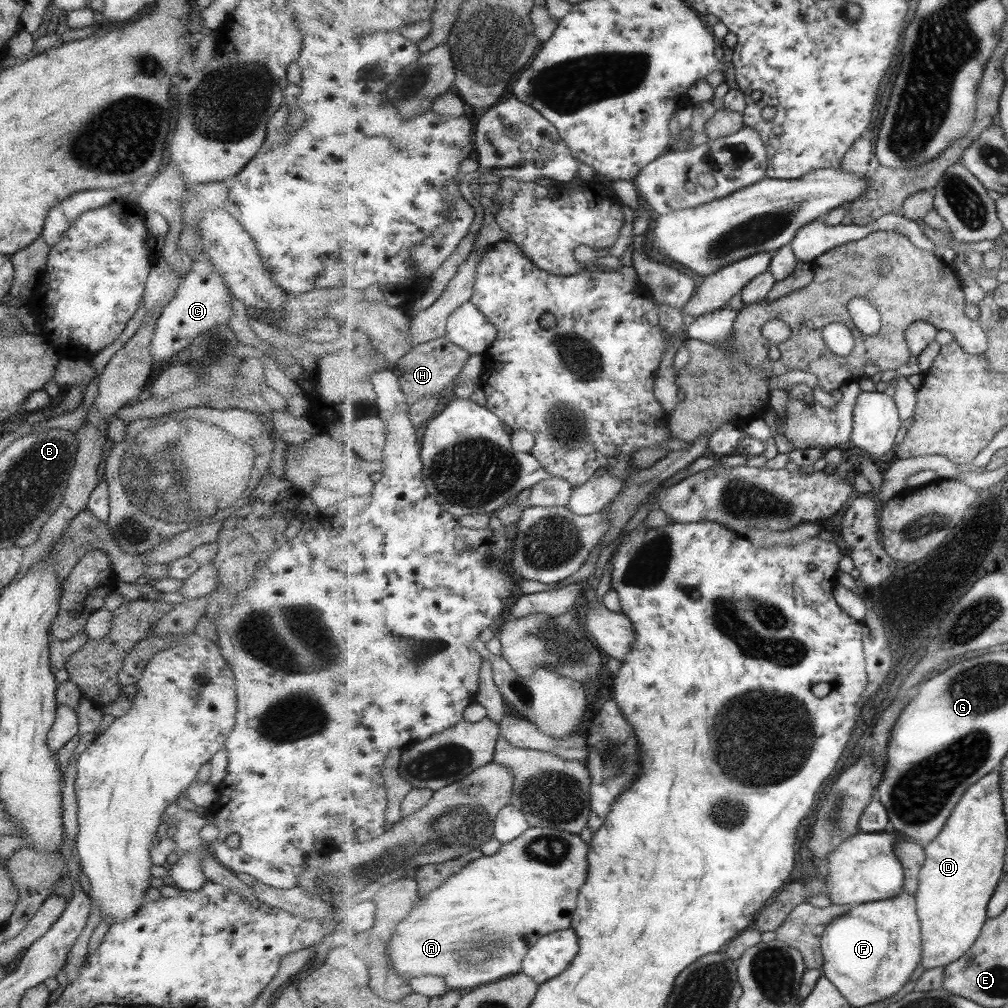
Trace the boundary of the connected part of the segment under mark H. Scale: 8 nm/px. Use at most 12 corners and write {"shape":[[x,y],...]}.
{"shape":[[448,337],[414,347],[397,364],[409,406],[439,396],[472,354]]}

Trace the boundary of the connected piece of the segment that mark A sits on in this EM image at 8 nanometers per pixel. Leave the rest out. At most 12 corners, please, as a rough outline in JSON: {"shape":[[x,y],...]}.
{"shape":[[531,827],[421,897],[407,980],[471,991],[573,928],[591,844]]}

